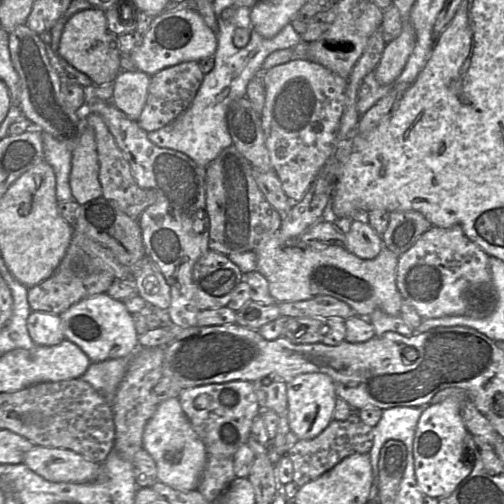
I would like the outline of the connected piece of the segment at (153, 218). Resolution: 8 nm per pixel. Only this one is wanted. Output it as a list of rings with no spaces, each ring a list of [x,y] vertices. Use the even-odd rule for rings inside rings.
[[[90,100],[84,109],[99,114],[128,161],[140,188],[155,190],[156,202],[138,219],[146,255],[157,265],[170,287],[168,314],[173,324],[186,329],[197,325],[200,311],[195,302],[193,267],[209,249],[209,217],[206,211],[206,169],[186,154],[153,144],[137,121],[129,119],[110,101]]]

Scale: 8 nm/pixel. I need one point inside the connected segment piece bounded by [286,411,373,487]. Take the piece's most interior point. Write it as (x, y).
(311, 458)

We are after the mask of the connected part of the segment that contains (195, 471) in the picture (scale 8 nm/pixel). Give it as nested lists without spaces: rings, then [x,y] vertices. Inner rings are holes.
[[[178,397],[159,403],[145,426],[142,442],[143,448],[156,463],[158,481],[180,491],[197,490],[208,453],[185,415]]]

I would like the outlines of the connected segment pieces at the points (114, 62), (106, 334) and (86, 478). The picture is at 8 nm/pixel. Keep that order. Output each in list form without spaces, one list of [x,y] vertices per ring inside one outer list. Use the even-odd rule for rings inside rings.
[[[96,7],[81,10],[66,22],[60,38],[58,53],[74,68],[86,74],[95,85],[113,84],[121,71],[121,52],[117,37],[109,30],[103,10]]]
[[[107,293],[82,299],[59,316],[65,339],[76,344],[89,357],[91,363],[132,356],[139,347],[132,314],[123,301],[115,300]]]
[[[40,445],[26,453],[23,463],[50,482],[89,483],[98,478],[101,468],[72,450]]]

